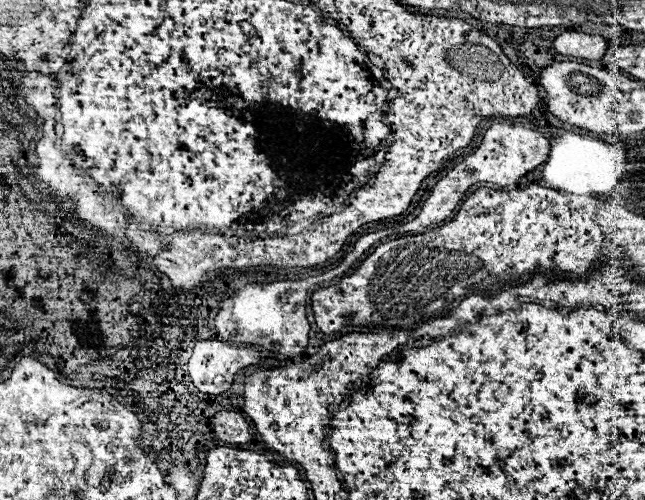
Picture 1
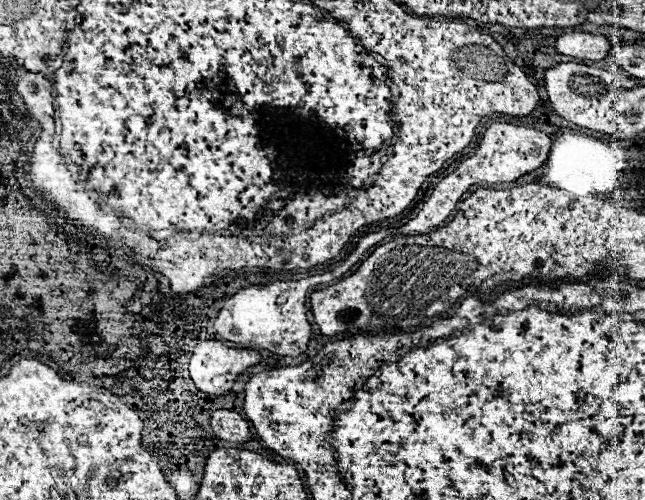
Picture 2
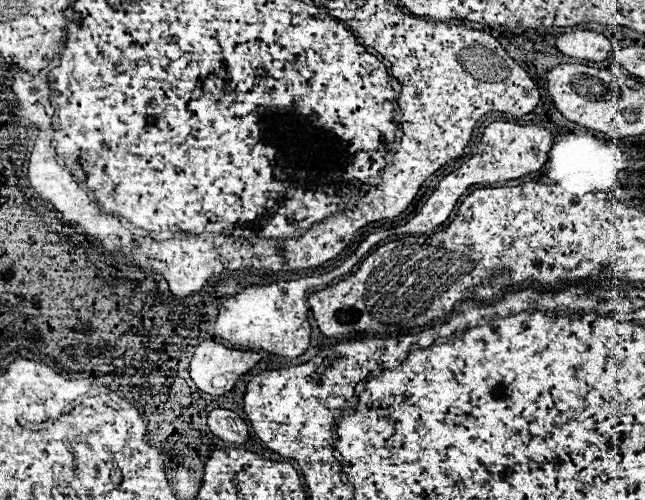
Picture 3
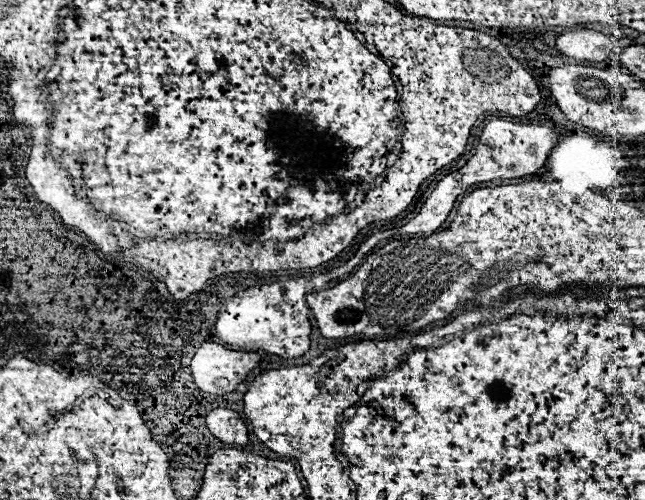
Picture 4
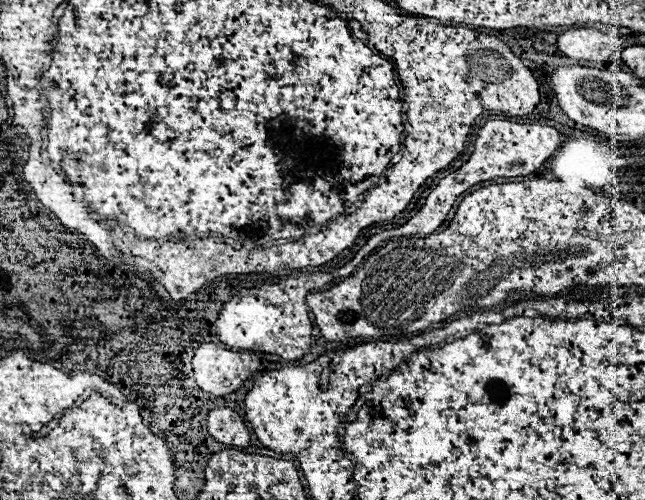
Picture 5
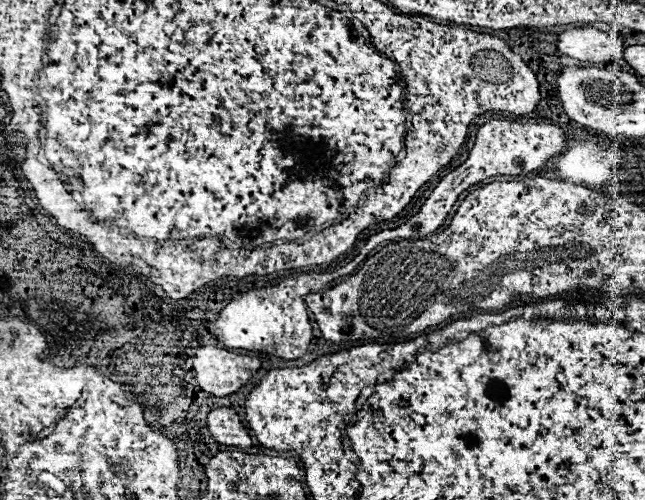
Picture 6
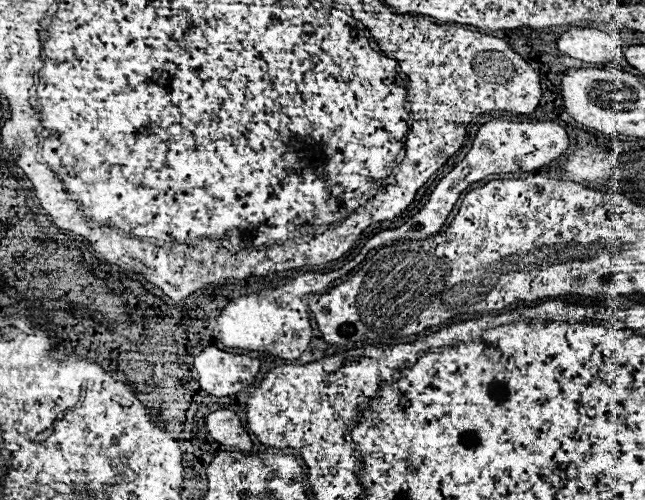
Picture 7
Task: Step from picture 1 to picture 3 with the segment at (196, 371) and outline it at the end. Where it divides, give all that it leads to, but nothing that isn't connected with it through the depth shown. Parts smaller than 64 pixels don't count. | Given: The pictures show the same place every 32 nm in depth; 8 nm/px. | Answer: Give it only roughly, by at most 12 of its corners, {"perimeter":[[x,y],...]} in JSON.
{"perimeter":[[198,344],[190,376],[212,396],[234,388],[258,352]]}

